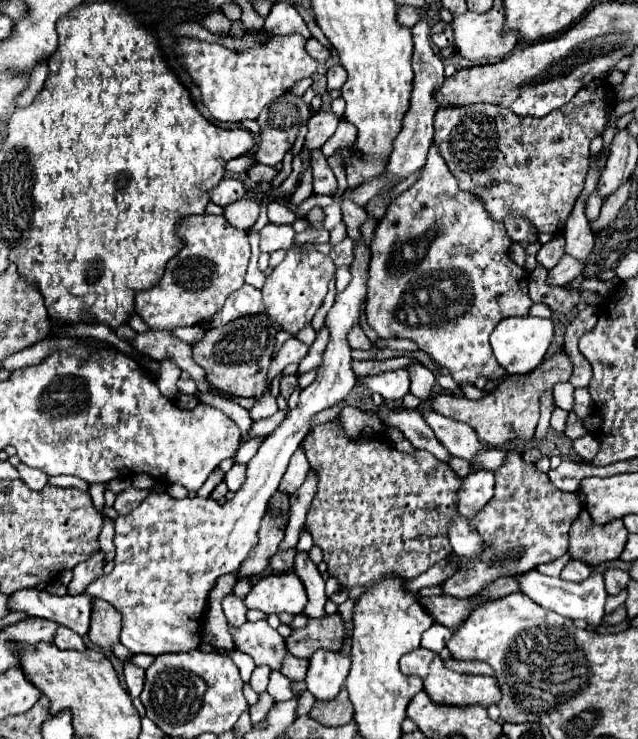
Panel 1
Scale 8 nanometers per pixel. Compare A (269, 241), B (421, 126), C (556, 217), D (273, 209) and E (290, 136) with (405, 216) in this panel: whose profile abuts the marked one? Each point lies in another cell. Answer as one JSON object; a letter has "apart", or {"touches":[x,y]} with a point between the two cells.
{"A":"apart","B":{"touches":[426,156]},"C":{"touches":[463,189]},"D":"apart","E":"apart"}

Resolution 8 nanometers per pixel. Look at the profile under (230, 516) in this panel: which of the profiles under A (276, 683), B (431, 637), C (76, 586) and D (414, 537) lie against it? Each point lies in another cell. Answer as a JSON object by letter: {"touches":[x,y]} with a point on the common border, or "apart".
{"A":"apart","B":"apart","C":{"touches":[92,582]},"D":{"touches":[306,435]}}

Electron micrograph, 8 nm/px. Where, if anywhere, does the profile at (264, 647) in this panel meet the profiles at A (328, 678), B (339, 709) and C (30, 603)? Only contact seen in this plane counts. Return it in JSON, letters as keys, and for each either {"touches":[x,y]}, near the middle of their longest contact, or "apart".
{"A":"apart","B":"apart","C":"apart"}

